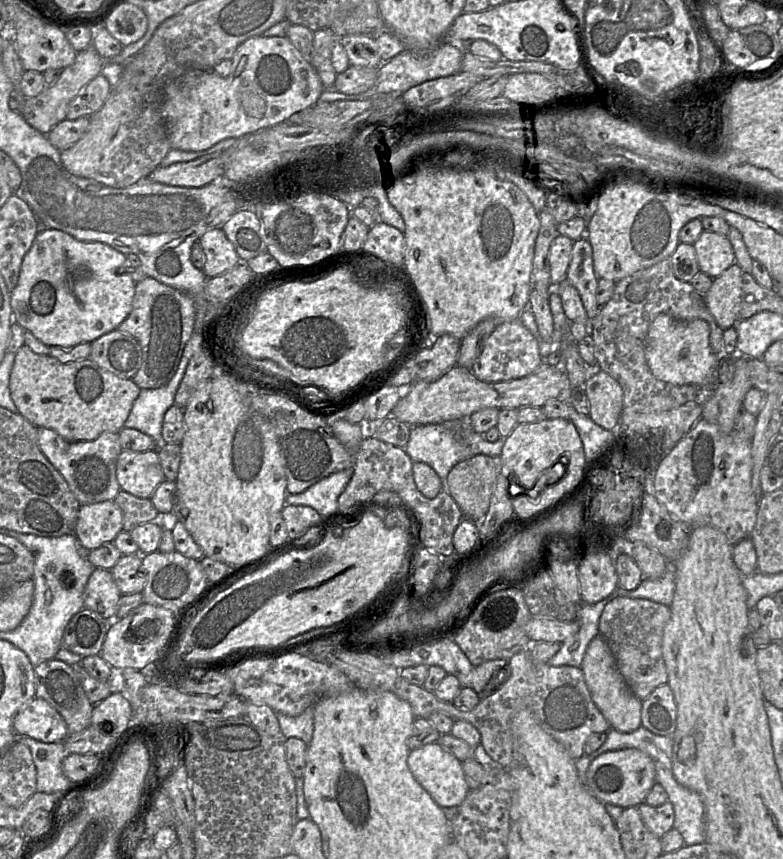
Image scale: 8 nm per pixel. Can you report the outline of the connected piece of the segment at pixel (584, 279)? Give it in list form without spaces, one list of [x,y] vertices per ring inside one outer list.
[[[585,236],[574,241],[567,281],[578,291],[589,320],[593,320],[601,308],[596,300],[598,278],[593,267],[593,252]]]

